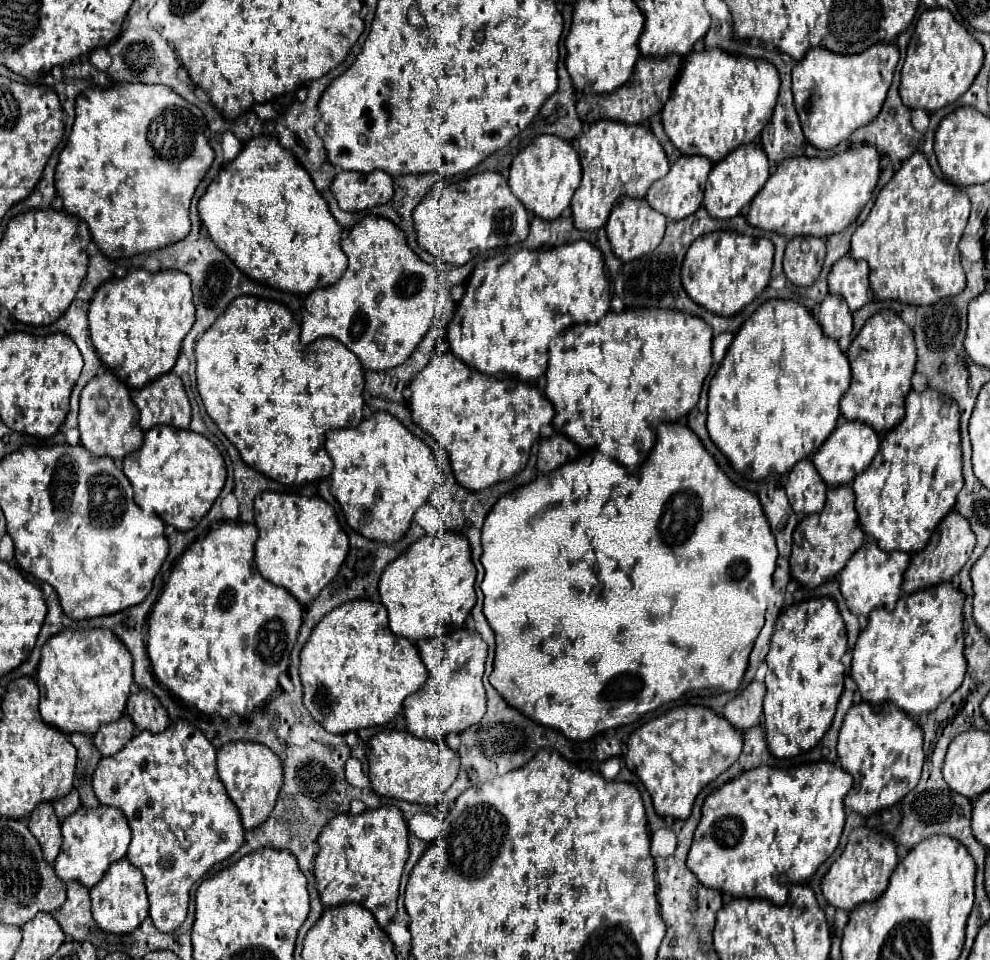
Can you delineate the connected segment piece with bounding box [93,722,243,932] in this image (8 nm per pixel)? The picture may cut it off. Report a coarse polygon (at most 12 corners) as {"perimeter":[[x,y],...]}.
{"perimeter":[[139,732],[93,790],[133,830],[155,928],[243,844],[213,744]]}

